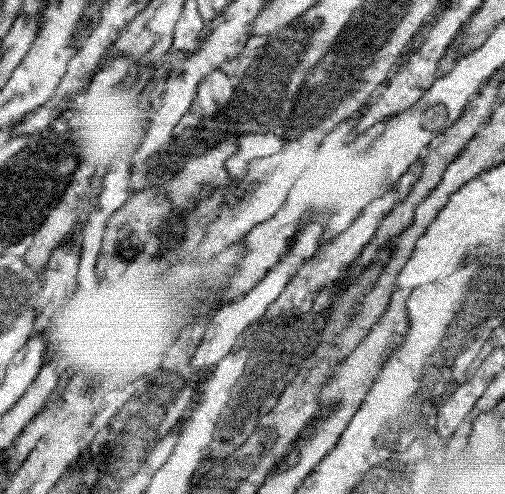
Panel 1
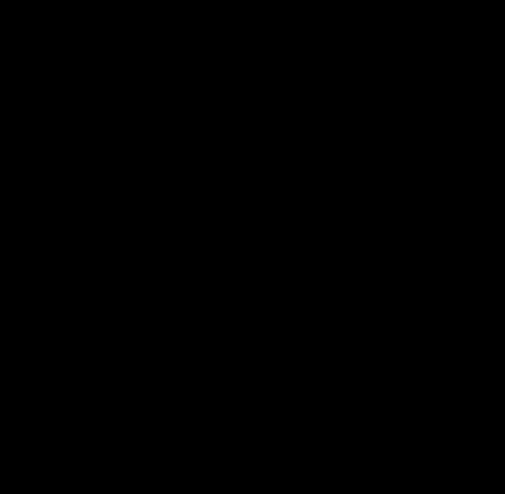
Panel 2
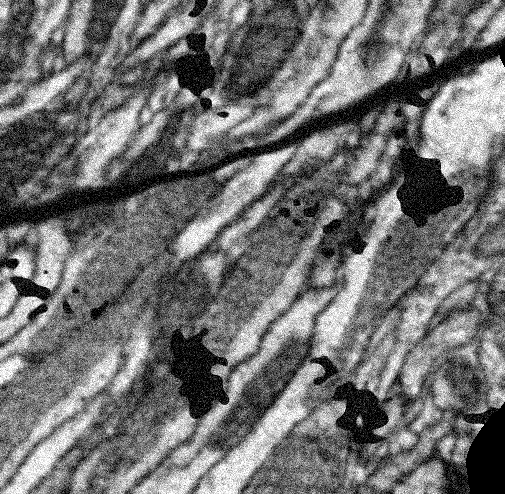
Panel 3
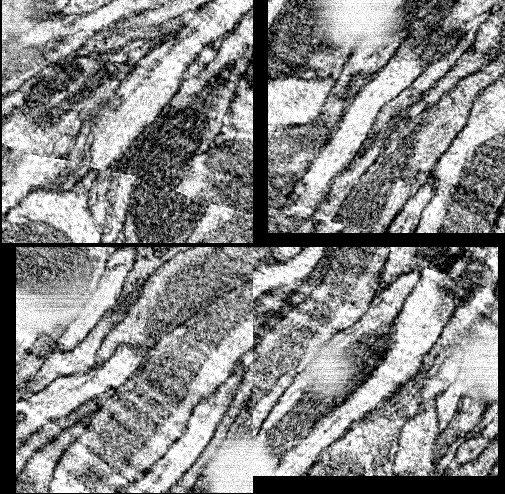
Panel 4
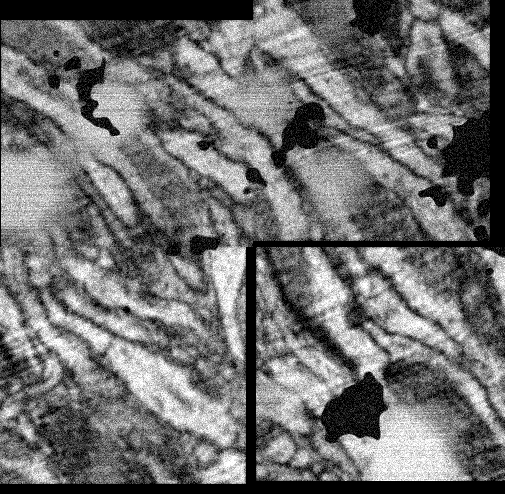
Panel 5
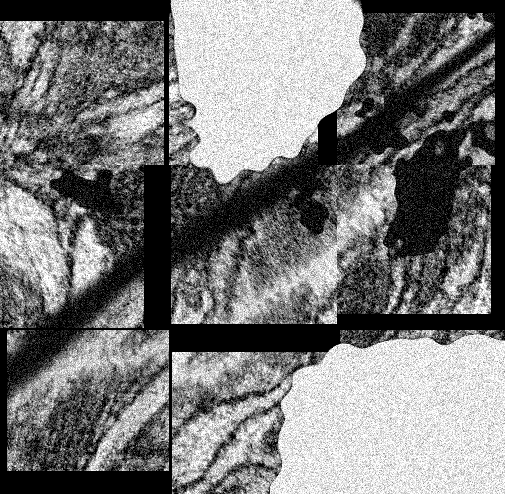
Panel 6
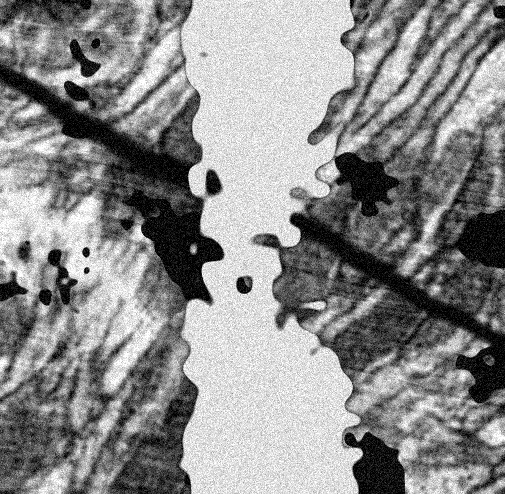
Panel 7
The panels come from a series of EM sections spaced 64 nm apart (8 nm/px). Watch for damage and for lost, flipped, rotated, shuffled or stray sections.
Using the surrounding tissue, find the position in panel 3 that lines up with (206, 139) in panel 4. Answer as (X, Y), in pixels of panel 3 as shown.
(172, 165)

